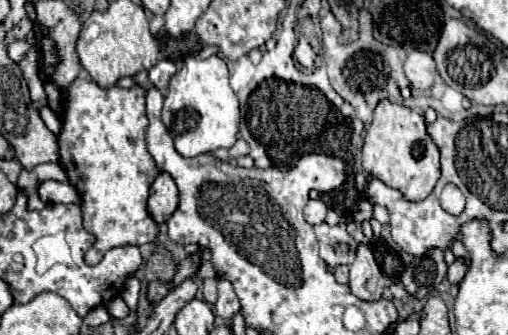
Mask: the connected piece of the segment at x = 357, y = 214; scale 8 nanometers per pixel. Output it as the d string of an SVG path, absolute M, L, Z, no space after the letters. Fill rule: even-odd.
M365 200L357 206L356 210L353 213L353 219L357 223L361 223L366 220L369 221L372 218L372 211L372 204L369 201Z

